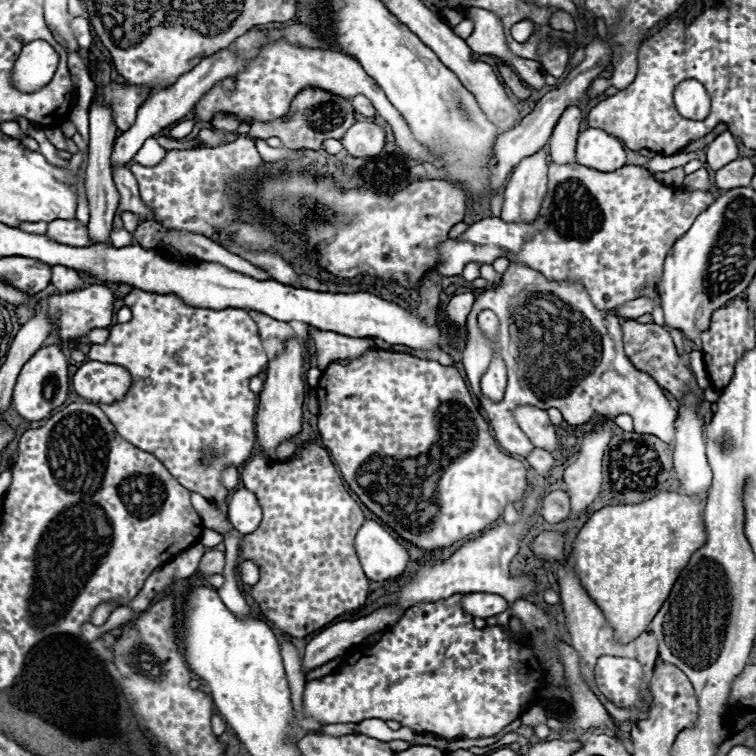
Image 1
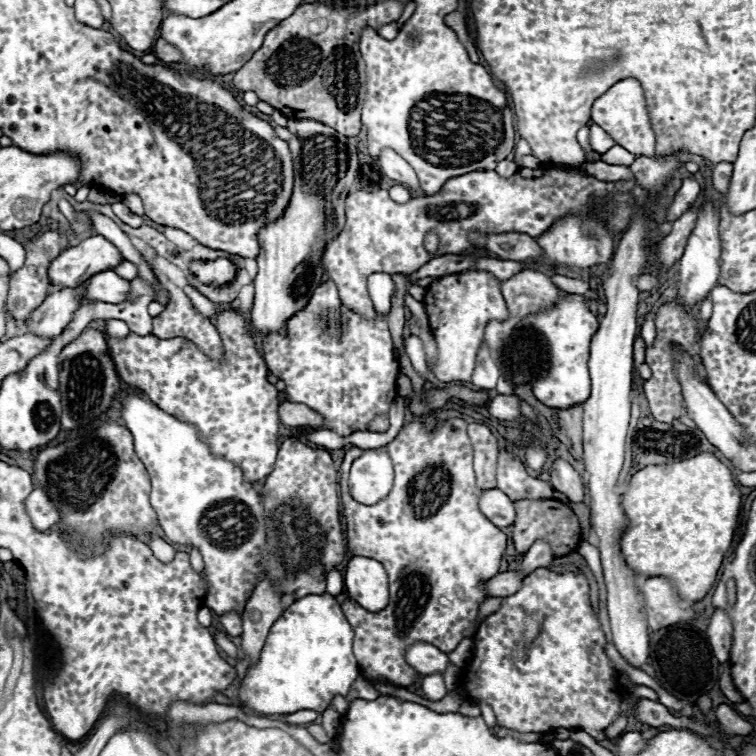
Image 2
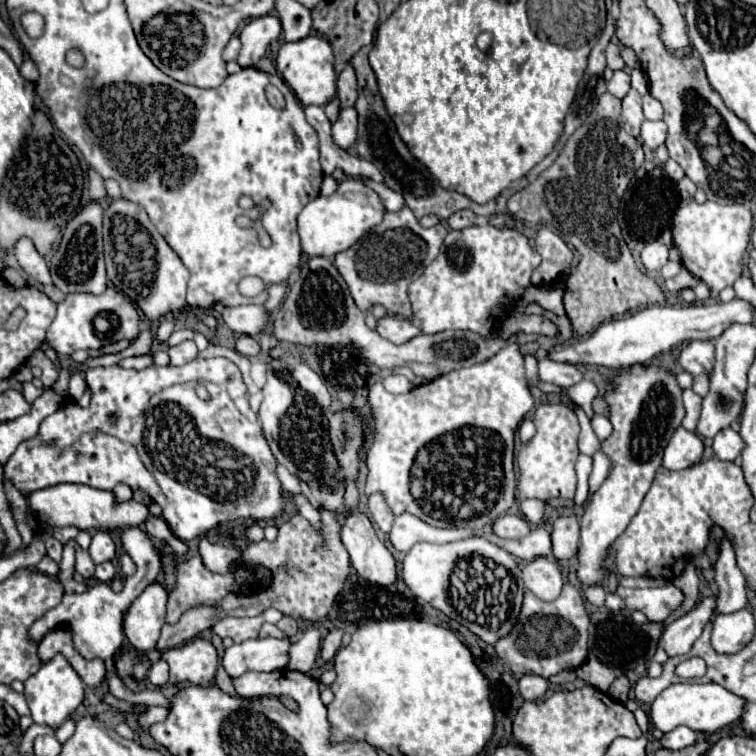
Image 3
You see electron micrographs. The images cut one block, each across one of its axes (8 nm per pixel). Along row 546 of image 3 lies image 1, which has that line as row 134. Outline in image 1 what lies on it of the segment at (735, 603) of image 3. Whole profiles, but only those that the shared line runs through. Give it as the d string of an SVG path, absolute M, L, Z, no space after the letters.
M730 132L720 134L710 146L708 146L708 168L720 170L724 164L738 158L738 144Z

